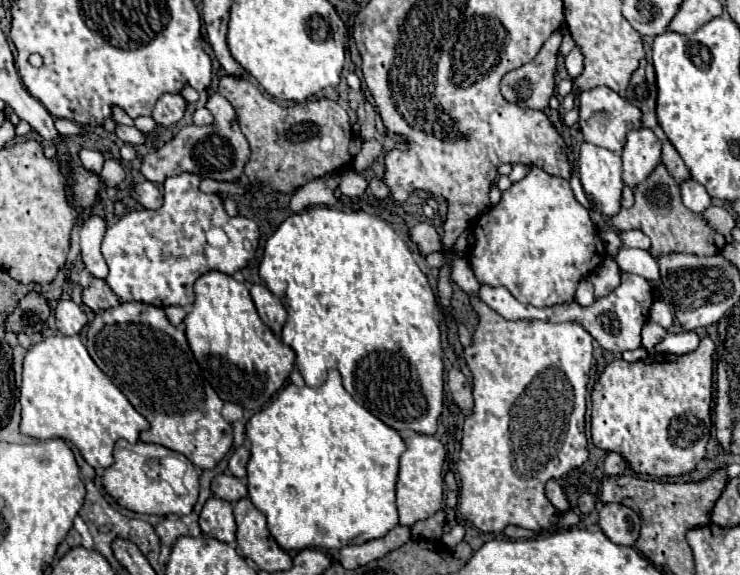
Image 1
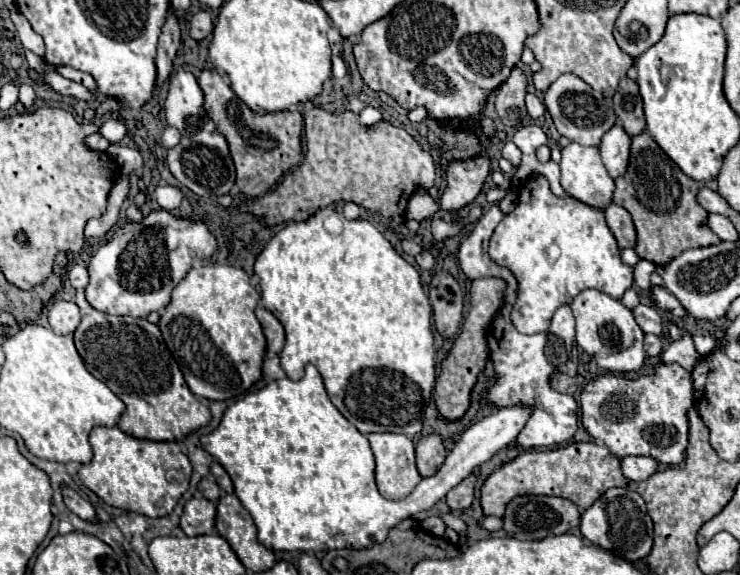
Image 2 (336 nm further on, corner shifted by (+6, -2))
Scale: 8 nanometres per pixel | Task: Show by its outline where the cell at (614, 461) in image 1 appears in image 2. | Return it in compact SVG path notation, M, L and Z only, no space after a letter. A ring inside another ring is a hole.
M624 457L620 463L624 477L628 477L630 481L648 479L658 467L658 463L652 457Z

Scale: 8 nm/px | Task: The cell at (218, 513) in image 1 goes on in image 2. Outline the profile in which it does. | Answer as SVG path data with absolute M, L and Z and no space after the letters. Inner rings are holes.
M192 497L184 505L180 527L188 537L210 535L214 531L214 521L216 521L216 505L204 497Z

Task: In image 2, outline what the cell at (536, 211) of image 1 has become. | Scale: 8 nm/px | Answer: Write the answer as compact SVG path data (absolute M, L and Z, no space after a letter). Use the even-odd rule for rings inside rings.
M536 175L524 181L518 191L516 207L502 219L502 223L494 229L490 239L490 259L506 269L510 269L518 281L516 303L512 305L512 323L520 333L538 333L546 331L552 319L552 313L562 303L572 303L572 299L584 289L598 289L608 293L614 299L620 299L628 287L634 283L634 269L620 261L618 243L604 221L604 211L588 207L588 213L580 213L580 203L572 197L560 199L550 191L548 179L544 175Z

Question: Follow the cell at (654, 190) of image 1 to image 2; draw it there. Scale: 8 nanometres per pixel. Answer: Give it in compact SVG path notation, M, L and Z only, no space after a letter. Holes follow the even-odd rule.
M648 133L632 137L630 165L626 175L616 179L612 201L622 205L632 215L636 227L636 253L640 259L666 265L686 249L720 243L718 235L714 235L706 223L708 213L694 199L694 191L698 191L698 187L700 183L684 175Z

